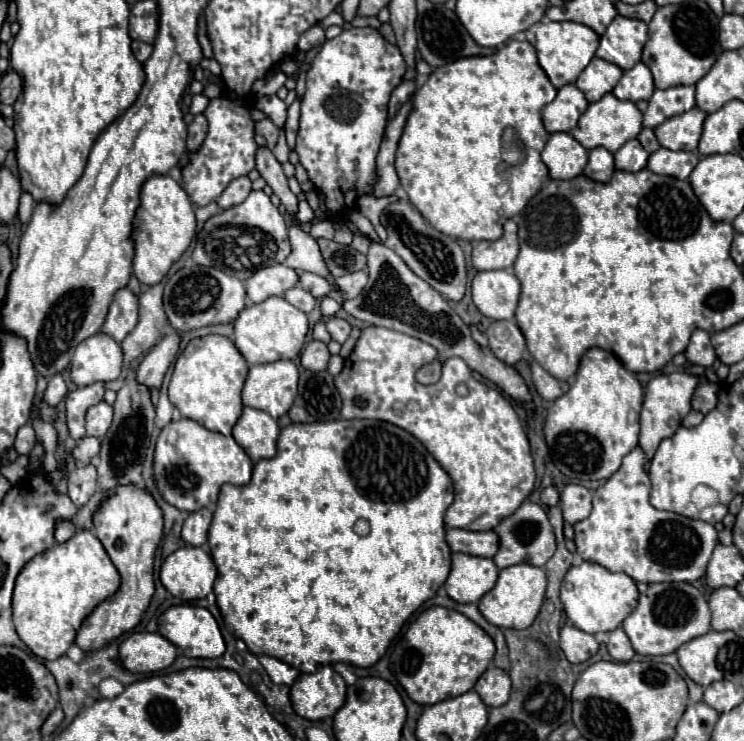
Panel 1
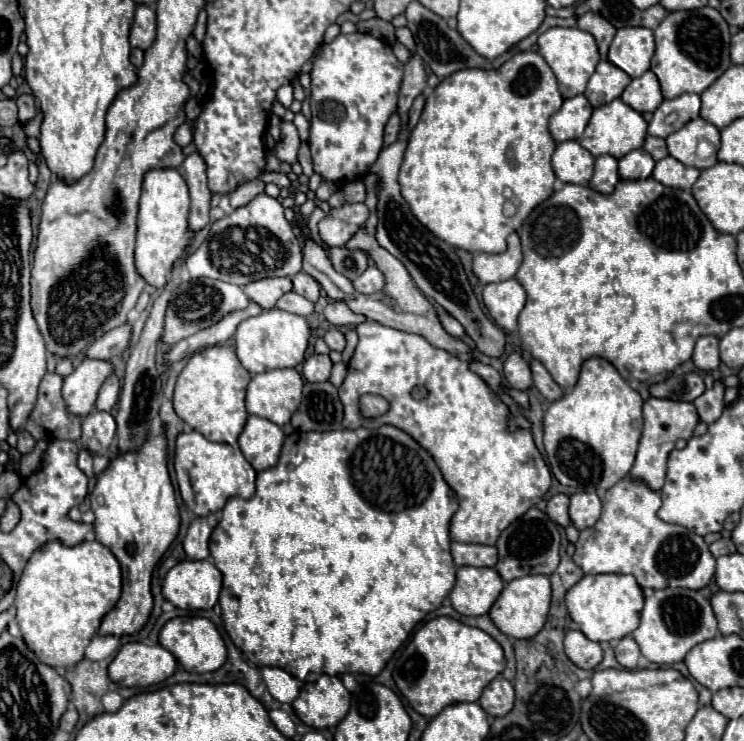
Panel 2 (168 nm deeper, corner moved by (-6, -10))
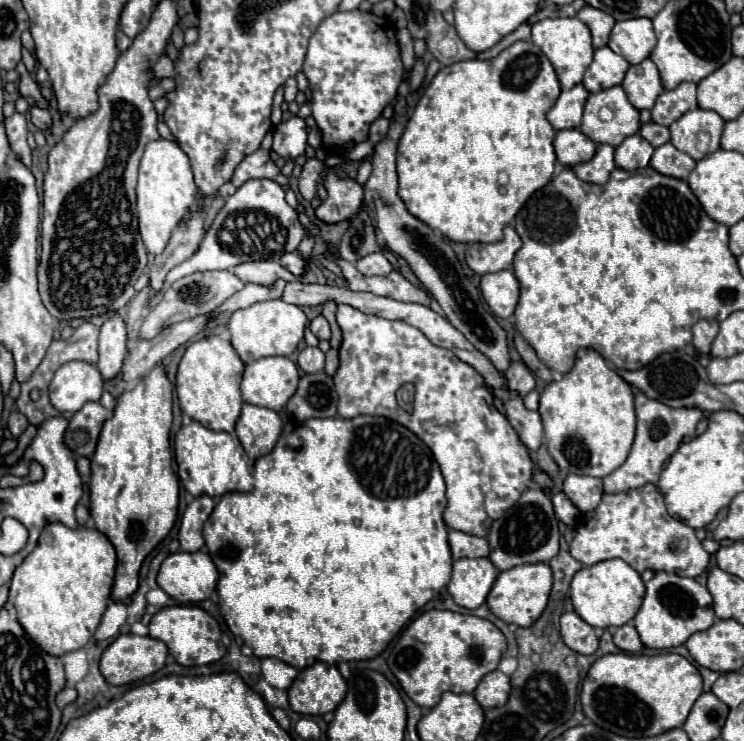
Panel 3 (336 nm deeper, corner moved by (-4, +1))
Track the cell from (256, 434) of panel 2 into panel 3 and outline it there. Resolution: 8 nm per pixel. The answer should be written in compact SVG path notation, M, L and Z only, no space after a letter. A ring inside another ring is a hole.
M250 403L242 405L242 415L236 423L236 435L246 449L250 459L258 459L270 453L282 431L282 419L276 411L256 407Z

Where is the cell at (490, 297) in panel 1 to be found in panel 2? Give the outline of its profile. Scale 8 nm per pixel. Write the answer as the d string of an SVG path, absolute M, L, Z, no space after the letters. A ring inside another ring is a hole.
M510 278L504 282L486 284L482 292L482 300L500 328L504 328L506 332L516 330L518 314L526 304L526 292L518 284L518 280Z

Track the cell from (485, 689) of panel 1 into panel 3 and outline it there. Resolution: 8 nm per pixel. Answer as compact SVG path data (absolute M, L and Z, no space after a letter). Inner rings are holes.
M492 671L488 673L476 687L474 691L474 697L476 701L488 709L488 707L500 707L508 701L508 695L510 695L510 677L504 675L502 671Z

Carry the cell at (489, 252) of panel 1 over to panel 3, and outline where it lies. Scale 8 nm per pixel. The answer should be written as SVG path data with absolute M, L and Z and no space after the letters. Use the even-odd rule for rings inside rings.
M508 225L504 229L502 241L490 243L490 245L472 243L466 251L466 263L478 275L496 273L496 271L512 267L512 259L520 247L522 247L522 239L514 231L514 227Z

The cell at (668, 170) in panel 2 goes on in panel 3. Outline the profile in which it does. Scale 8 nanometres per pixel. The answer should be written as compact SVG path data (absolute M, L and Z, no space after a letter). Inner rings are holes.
M664 143L654 151L650 165L662 175L670 175L676 179L688 179L688 175L696 167L696 161L690 155L678 151L672 143Z

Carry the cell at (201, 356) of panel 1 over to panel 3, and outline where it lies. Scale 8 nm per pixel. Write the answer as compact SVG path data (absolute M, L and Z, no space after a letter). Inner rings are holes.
M208 335L194 341L186 349L176 373L176 393L182 413L212 431L226 431L234 435L234 425L240 417L240 409L244 403L240 395L242 373L244 363L238 357L236 349L230 345L230 341L224 341L218 335Z

